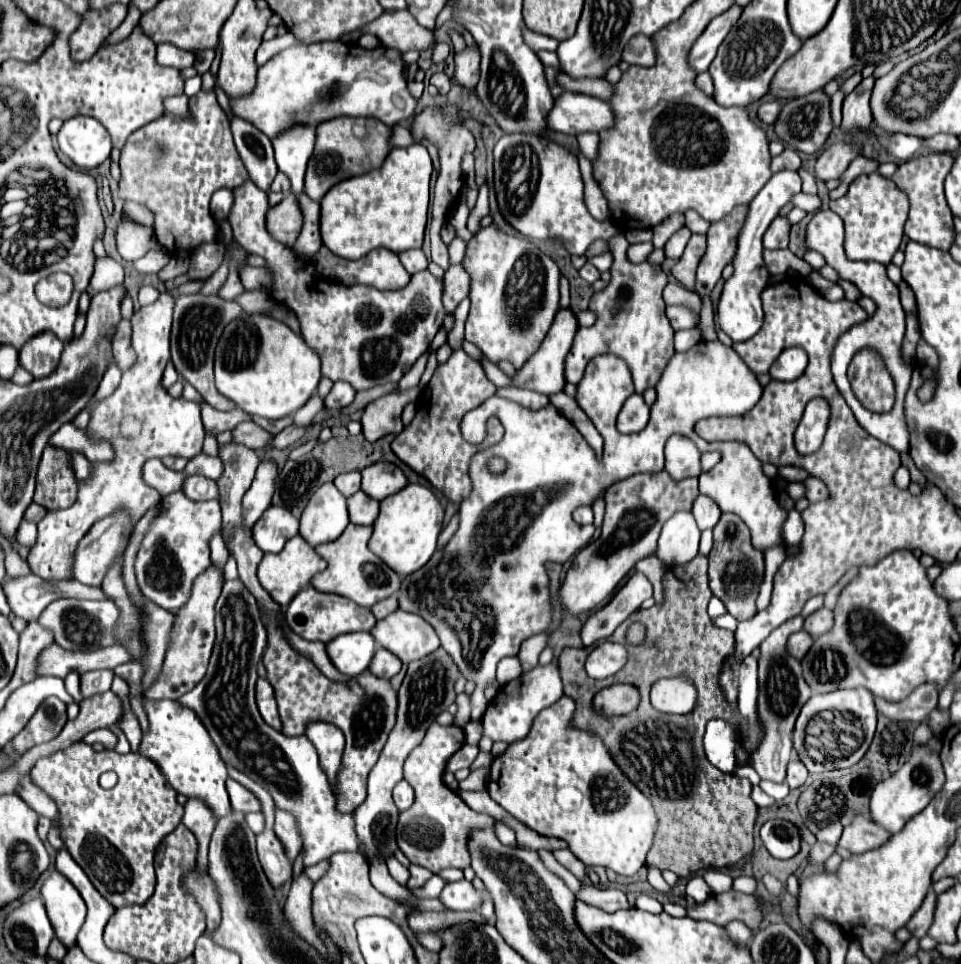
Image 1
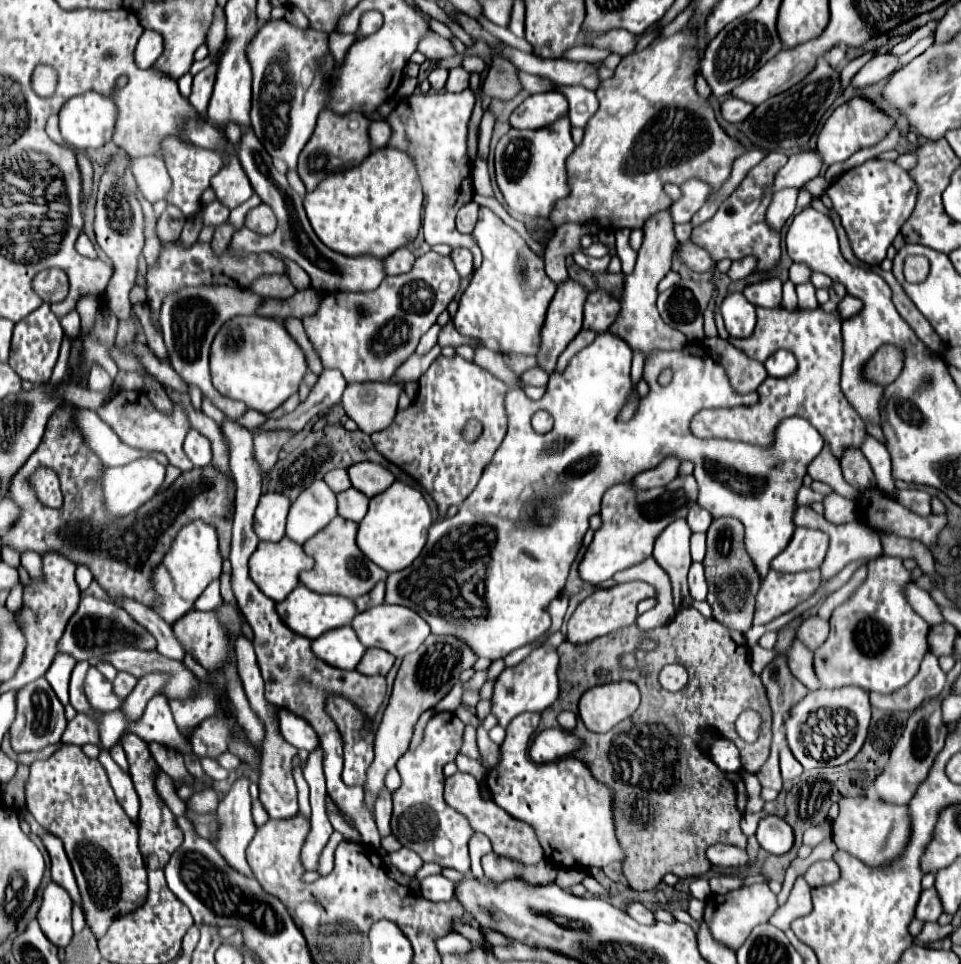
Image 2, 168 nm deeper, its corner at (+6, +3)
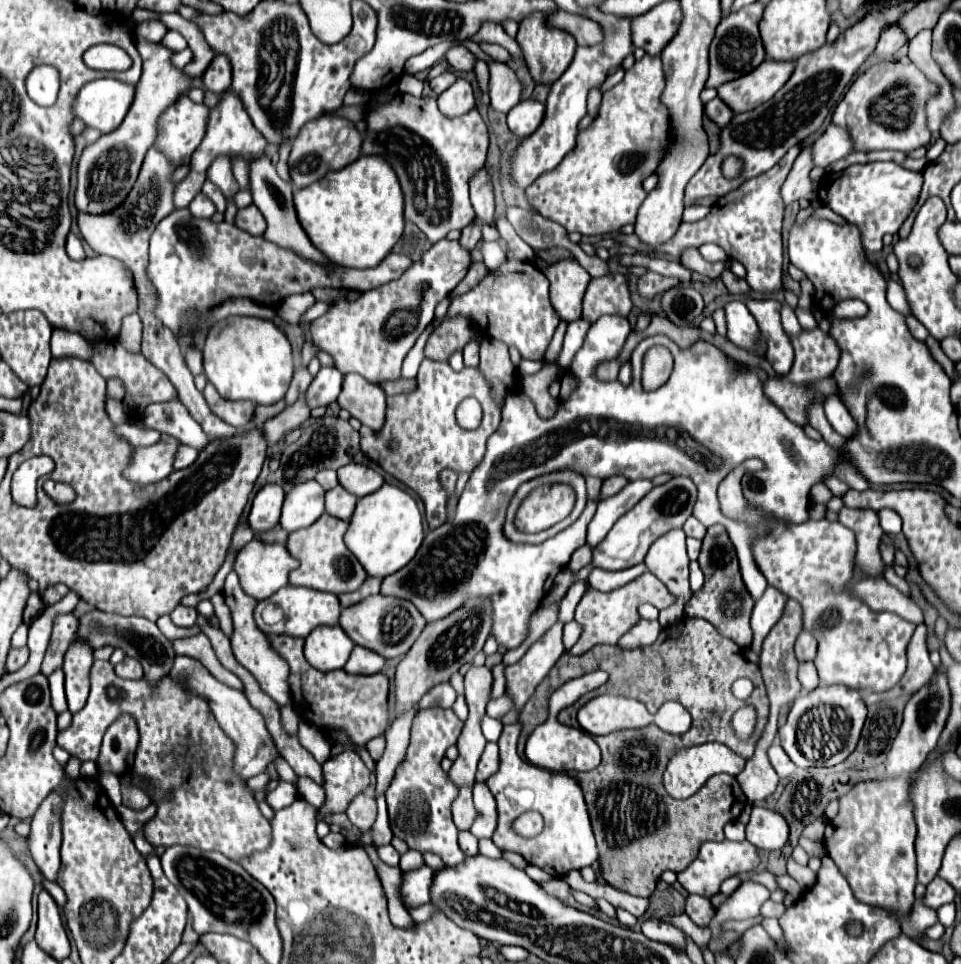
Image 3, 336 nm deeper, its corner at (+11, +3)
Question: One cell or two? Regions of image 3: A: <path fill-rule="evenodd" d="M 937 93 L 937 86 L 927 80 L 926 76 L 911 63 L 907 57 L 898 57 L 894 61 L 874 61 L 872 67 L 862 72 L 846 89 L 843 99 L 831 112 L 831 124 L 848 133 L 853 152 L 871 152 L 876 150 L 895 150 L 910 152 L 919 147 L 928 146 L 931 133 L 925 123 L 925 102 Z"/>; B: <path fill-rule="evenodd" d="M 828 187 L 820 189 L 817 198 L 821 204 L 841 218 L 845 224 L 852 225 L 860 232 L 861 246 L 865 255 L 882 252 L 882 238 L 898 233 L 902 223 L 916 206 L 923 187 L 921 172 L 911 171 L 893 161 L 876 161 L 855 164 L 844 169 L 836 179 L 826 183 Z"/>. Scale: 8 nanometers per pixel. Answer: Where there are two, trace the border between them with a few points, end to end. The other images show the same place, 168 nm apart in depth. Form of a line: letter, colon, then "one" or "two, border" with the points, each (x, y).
A: one
B: one

